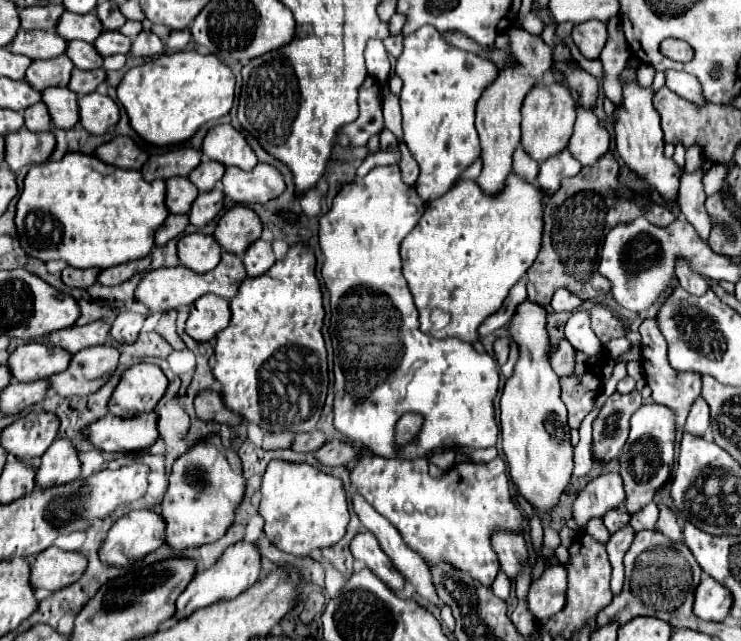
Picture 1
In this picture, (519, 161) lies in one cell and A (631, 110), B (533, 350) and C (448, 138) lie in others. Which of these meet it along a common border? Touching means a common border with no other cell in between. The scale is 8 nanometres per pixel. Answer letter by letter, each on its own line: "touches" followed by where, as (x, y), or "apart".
A: apart
B: apart
C: apart

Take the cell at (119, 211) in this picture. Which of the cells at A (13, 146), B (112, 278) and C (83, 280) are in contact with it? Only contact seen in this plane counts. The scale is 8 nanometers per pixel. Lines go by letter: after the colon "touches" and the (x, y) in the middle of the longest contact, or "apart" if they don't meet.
A: touches (40, 163)
B: touches (124, 262)
C: touches (83, 269)

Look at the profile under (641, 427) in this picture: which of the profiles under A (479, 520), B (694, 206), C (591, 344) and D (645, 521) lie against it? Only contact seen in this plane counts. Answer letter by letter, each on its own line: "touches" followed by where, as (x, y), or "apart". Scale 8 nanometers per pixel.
A: apart
B: apart
C: apart
D: touches (642, 508)

